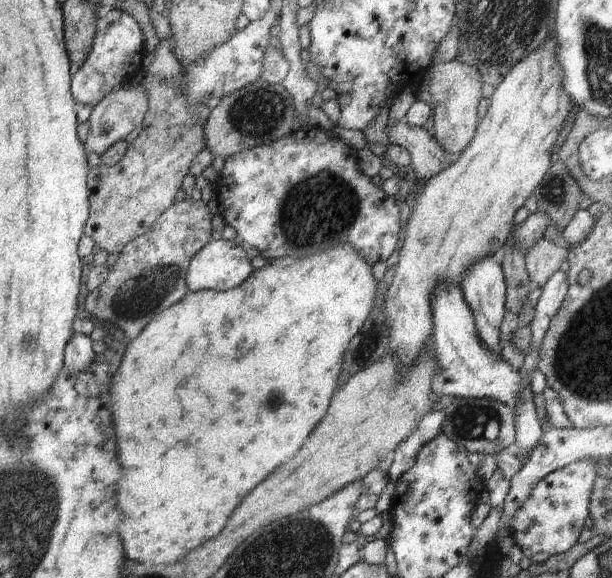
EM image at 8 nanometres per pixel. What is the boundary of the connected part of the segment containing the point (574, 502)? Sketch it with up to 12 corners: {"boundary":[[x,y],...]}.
{"boundary":[[594,460],[534,485],[509,530],[526,562],[567,552],[589,517]]}

